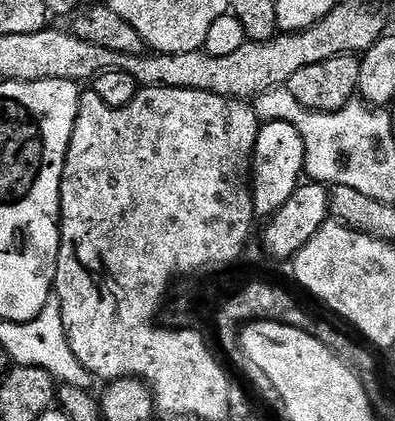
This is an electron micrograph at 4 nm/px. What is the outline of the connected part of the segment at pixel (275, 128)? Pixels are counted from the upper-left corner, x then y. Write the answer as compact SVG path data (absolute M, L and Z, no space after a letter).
M273 120L260 126L255 142L255 157L251 160L251 196L256 216L276 215L285 201L293 197L305 175L304 161L305 145L302 143L301 133L293 125L283 120Z

